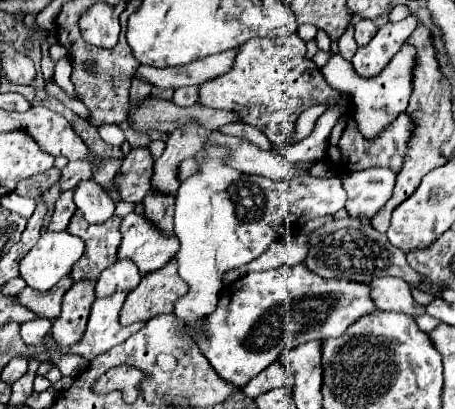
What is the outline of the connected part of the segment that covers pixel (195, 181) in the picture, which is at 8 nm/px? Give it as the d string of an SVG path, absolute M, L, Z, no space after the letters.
M209 148L205 152L205 160L199 164L201 172L197 176L183 180L175 200L175 234L181 242L181 248L177 252L177 264L179 264L179 276L187 282L189 292L181 296L181 300L177 300L173 314L181 322L181 328L177 330L177 334L191 338L195 344L197 344L197 338L205 336L201 324L217 308L219 292L223 288L221 278L225 270L245 266L257 256L261 256L269 248L269 244L283 234L283 228L289 228L289 226L299 228L303 222L307 224L313 218L335 214L345 206L345 200L347 200L347 194L339 178L313 178L309 174L301 174L301 176L293 176L293 180L269 180L263 176L247 176L229 168L225 164L225 156L227 156L225 148Z

